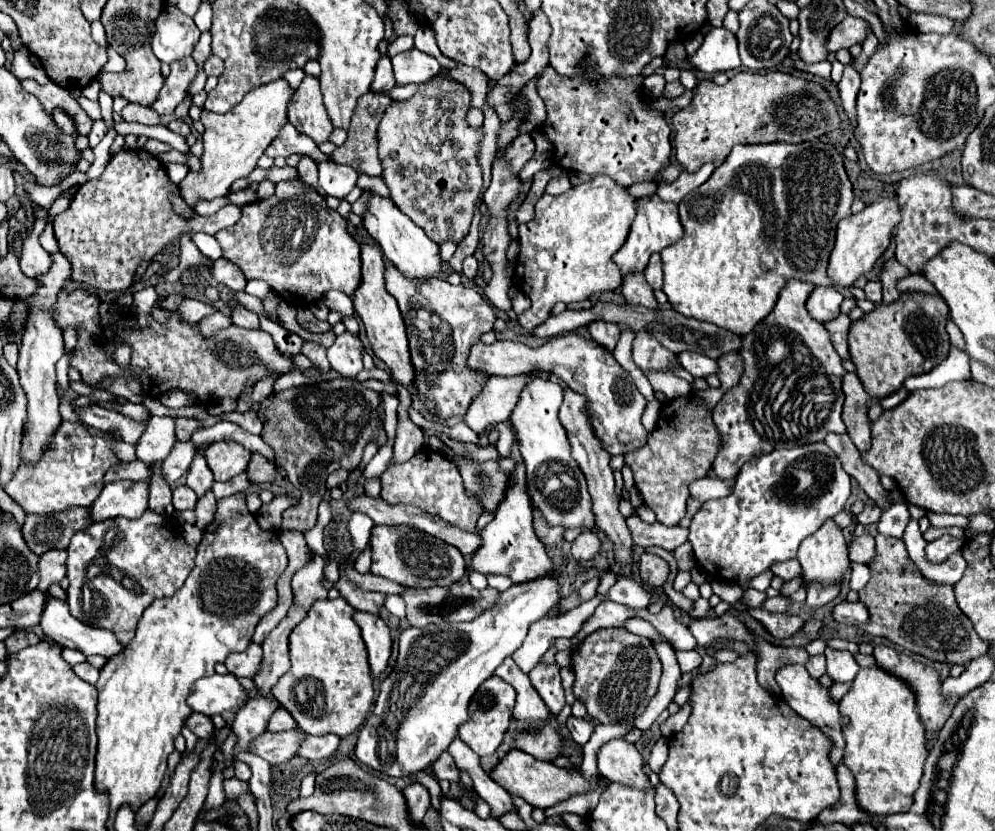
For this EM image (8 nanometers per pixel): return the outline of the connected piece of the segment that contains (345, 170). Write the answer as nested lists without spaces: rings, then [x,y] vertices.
[[[323,161],[319,163],[319,185],[327,195],[333,197],[345,197],[357,183],[357,171],[349,165],[333,163],[333,161]]]

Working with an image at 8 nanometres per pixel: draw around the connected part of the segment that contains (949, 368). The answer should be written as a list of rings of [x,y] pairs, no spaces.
[[[951,347],[949,357],[937,365],[937,369],[931,369],[929,373],[917,375],[917,377],[909,377],[905,381],[905,389],[907,391],[915,391],[915,389],[929,389],[929,387],[941,387],[949,381],[957,381],[957,379],[969,379],[971,371],[969,371],[969,357],[965,351]]]

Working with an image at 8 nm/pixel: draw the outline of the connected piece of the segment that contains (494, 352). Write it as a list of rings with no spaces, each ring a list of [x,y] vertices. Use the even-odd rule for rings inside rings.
[[[575,333],[553,337],[537,349],[517,341],[495,341],[493,345],[479,341],[473,345],[467,363],[471,369],[503,377],[523,375],[535,369],[549,371],[557,375],[567,387],[587,397],[587,411],[591,415],[593,429],[611,455],[625,455],[627,451],[637,451],[647,443],[649,431],[641,423],[647,399],[637,391],[631,375],[615,361],[613,353],[593,341],[587,341]]]

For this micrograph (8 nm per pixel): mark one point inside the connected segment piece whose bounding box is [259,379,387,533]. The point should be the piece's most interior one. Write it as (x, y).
(315, 429)

